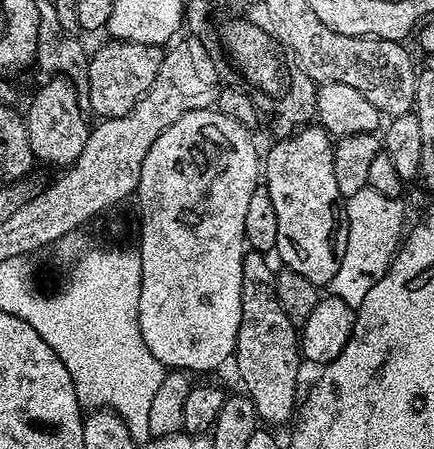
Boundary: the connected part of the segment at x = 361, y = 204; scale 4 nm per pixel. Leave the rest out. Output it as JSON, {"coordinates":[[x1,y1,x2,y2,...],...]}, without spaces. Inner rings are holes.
{"coordinates":[[367,185,344,203,345,250,343,246,337,271,328,284,332,297,343,300,348,306,359,307,363,304,363,296,367,296,367,292,371,292,371,288,375,288,375,284,387,272,393,263,393,255,402,245,403,231,406,229,405,210,399,202,396,197,384,195]]}

